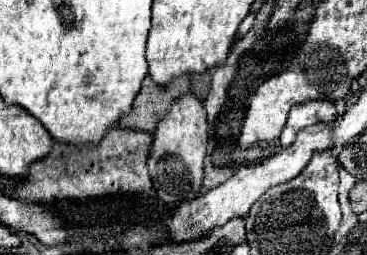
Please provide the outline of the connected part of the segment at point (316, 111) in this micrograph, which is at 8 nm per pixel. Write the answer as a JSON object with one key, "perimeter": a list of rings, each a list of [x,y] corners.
{"perimeter":[[[314,99],[306,103],[298,103],[290,109],[288,121],[282,129],[279,141],[282,147],[291,145],[296,139],[296,133],[316,121],[334,121],[336,119],[336,105],[328,99]]]}

